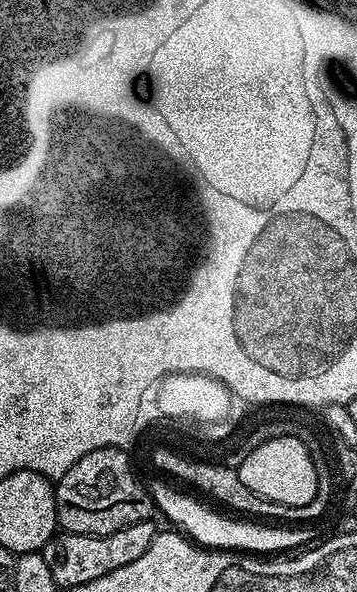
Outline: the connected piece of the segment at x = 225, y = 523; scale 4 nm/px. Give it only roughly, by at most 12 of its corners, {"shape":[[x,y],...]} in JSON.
{"shape":[[169,481],[155,511],[203,548],[274,556],[309,529],[243,520]]}

